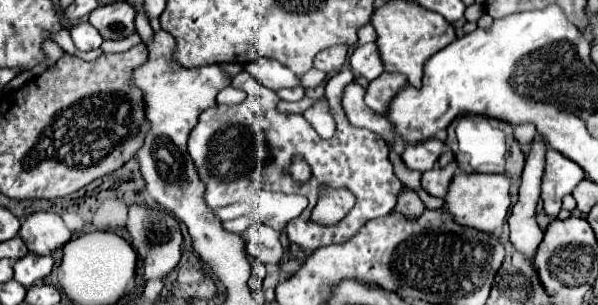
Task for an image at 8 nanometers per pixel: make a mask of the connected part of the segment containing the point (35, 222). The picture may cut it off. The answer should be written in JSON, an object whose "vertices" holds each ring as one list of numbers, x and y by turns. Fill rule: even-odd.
{"vertices":[[56,212,30,214,24,220,18,234,26,242,28,250,34,254,50,254,56,248,64,246,72,236,72,232,66,228,62,216]]}

